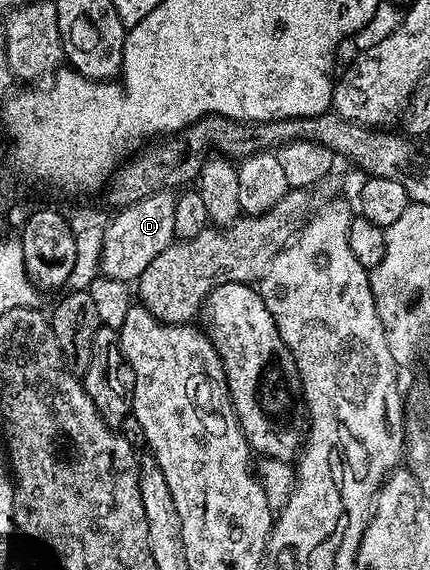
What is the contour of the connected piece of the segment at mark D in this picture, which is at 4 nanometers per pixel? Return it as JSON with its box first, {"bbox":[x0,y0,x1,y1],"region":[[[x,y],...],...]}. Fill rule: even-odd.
{"bbox":[101,190,176,283],"region":[[[162,190],[131,205],[121,207],[112,222],[105,225],[103,250],[101,250],[101,273],[107,278],[129,283],[137,281],[146,267],[176,240],[175,200],[173,191]]]}

